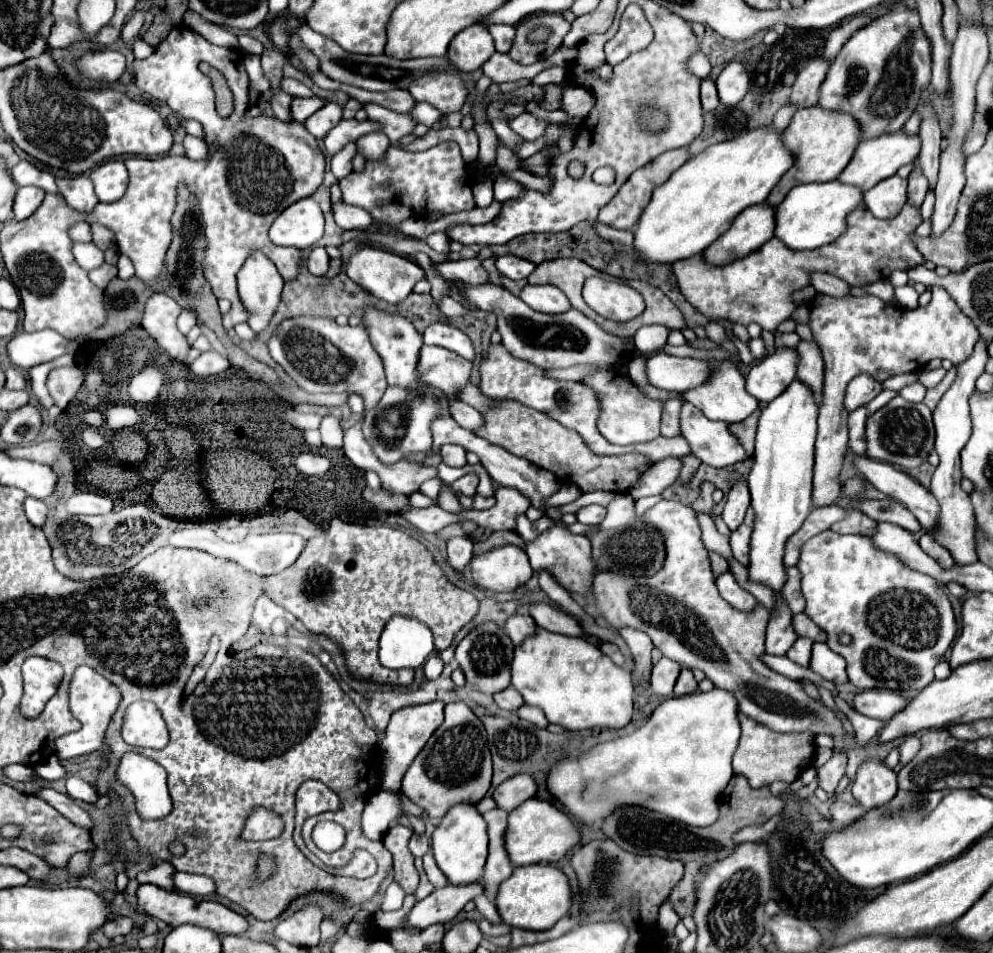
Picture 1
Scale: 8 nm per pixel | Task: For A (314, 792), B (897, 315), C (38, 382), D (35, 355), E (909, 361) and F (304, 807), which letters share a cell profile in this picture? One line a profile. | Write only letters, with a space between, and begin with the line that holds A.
A F
B E
C
D

